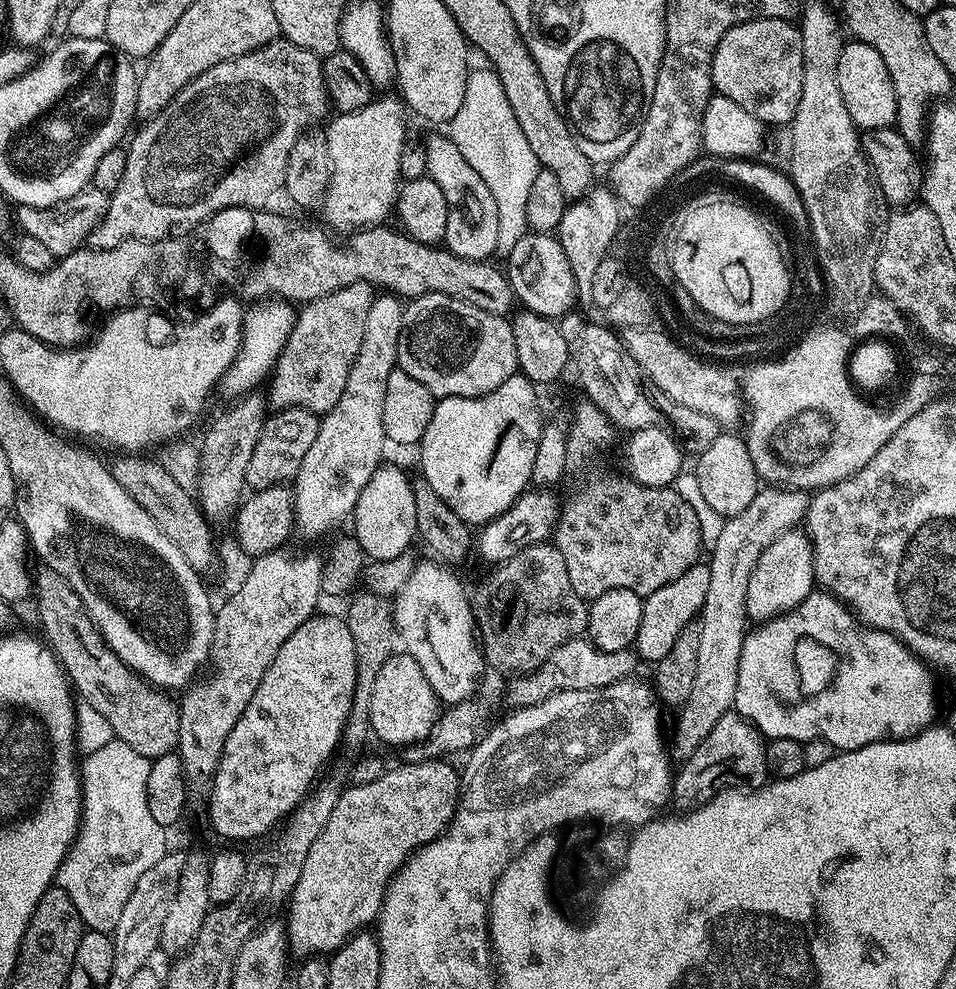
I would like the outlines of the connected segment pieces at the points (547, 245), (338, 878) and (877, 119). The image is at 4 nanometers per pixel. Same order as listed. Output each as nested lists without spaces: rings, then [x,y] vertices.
[[[526,234],[518,242],[514,242],[514,250],[506,254],[508,268],[506,275],[515,299],[520,300],[529,312],[540,316],[559,318],[573,311],[572,303],[577,303],[578,293],[574,274],[570,270],[570,262],[566,262],[566,254],[562,250],[559,239],[552,234]]]
[[[444,758],[400,762],[397,768],[389,767],[382,774],[382,778],[377,778],[374,782],[352,784],[341,791],[340,797],[338,798],[338,806],[334,806],[334,814],[330,814],[330,822],[326,822],[322,834],[318,834],[318,838],[314,838],[314,846],[310,846],[310,854],[306,854],[306,862],[302,865],[302,874],[298,874],[298,882],[294,886],[291,897],[286,904],[286,912],[288,908],[286,939],[293,957],[320,958],[325,954],[337,952],[352,936],[356,935],[356,933],[361,930],[367,929],[369,925],[379,917],[386,886],[392,883],[396,873],[404,867],[408,857],[411,856],[417,848],[423,848],[425,844],[437,839],[452,822],[452,815],[456,813],[456,801],[460,799],[461,773],[457,771],[457,769],[455,772],[455,770],[447,764],[448,762],[449,761]]]
[[[849,39],[844,45],[842,54],[838,54],[838,90],[842,93],[842,102],[846,102],[846,110],[850,110],[850,118],[857,129],[890,128],[896,123],[896,95],[894,82],[890,78],[890,70],[886,70],[886,62],[878,55],[874,46],[866,46],[861,40]]]

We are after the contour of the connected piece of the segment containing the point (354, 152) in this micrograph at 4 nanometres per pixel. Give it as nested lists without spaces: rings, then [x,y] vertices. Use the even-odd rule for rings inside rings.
[[[373,99],[362,110],[341,112],[327,121],[328,158],[331,164],[328,185],[323,191],[324,220],[343,234],[385,223],[396,203],[400,171],[398,162],[406,146],[404,114],[399,99]]]

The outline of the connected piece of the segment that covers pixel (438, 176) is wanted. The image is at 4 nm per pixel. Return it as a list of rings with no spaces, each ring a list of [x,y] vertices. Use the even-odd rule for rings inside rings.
[[[432,134],[422,144],[426,160],[425,173],[436,182],[447,202],[444,246],[459,257],[471,260],[489,259],[496,252],[498,238],[497,203],[489,186],[462,157],[449,135]]]

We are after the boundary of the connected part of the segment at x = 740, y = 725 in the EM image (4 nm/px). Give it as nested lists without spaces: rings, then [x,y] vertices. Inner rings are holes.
[[[733,710],[722,714],[722,718],[718,718],[718,723],[714,725],[714,730],[710,730],[710,734],[702,738],[698,750],[694,750],[694,754],[690,754],[690,758],[679,765],[680,768],[675,773],[672,782],[671,803],[673,805],[676,803],[680,807],[677,809],[691,810],[699,808],[701,804],[714,799],[718,793],[725,790],[740,790],[745,786],[759,786],[765,783],[769,779],[764,753],[765,743],[765,737],[761,736],[759,730],[744,719],[739,712]]]

